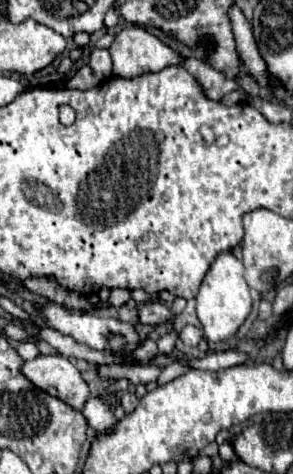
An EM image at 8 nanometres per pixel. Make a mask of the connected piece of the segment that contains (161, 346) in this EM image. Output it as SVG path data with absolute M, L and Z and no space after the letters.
M170 332L170 334L166 334L164 338L160 338L160 340L158 340L158 350L160 350L162 354L172 354L176 338L178 338L176 332Z

